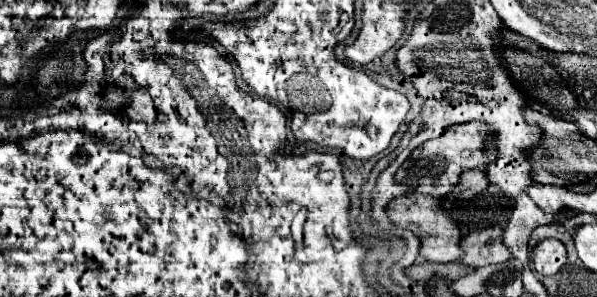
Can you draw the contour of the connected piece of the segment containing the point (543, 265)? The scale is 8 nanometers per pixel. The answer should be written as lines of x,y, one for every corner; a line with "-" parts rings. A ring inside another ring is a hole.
554,239
542,241
532,251
532,263
540,275
556,275
566,263
566,247

